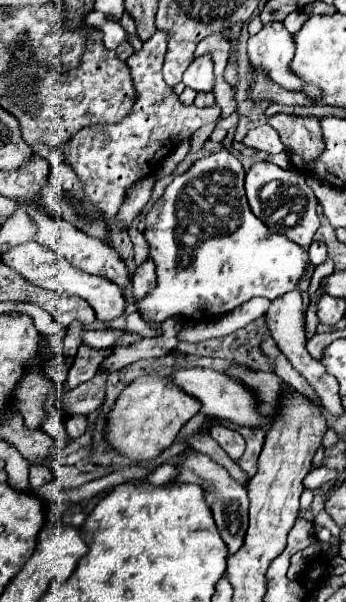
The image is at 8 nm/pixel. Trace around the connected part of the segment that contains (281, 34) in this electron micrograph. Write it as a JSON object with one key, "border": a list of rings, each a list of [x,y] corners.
{"border":[[[278,21],[266,23],[260,29],[260,33],[250,35],[248,57],[254,67],[264,67],[280,87],[290,89],[290,91],[304,89],[306,95],[320,97],[320,91],[316,87],[304,87],[288,71],[288,63],[294,57],[294,41],[282,23]]]}

